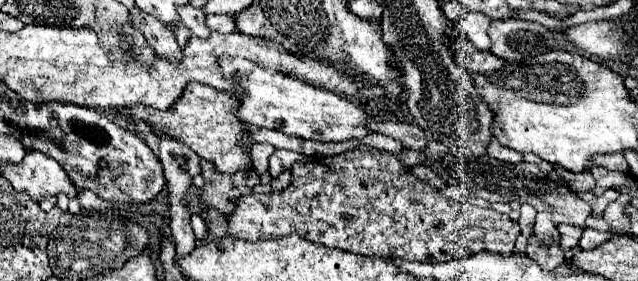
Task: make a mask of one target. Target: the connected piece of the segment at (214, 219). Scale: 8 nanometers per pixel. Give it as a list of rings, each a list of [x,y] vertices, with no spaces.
[[[208,208],[206,220],[208,220],[208,230],[210,230],[210,236],[212,236],[212,238],[228,236],[228,232],[226,232],[226,216],[222,216],[222,214],[218,214],[216,210]]]

